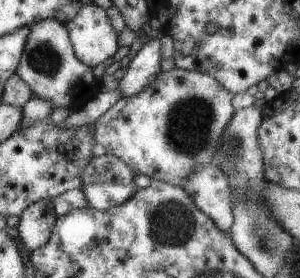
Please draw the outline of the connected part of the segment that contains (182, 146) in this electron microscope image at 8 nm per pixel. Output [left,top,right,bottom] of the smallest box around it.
[95,67,236,186]

